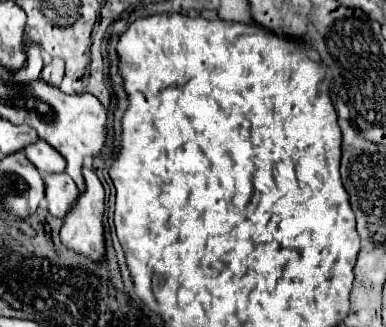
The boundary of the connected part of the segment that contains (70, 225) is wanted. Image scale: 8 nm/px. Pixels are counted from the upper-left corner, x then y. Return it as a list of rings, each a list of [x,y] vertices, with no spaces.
[[[83,169],[83,177],[85,177],[85,185],[87,189],[81,191],[77,205],[69,211],[69,215],[63,221],[63,229],[61,229],[61,243],[71,249],[77,255],[89,257],[91,261],[101,261],[105,257],[105,229],[103,229],[103,213],[105,213],[105,191],[101,181],[97,179],[97,175],[91,169]]]

